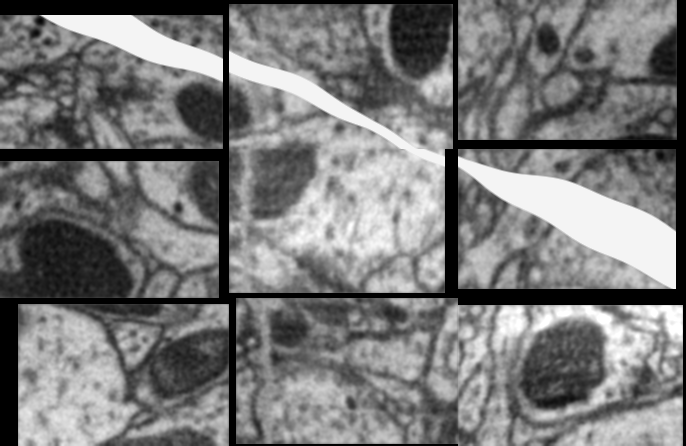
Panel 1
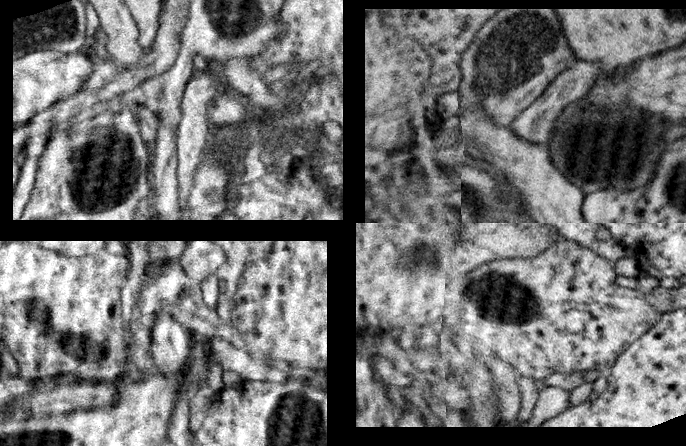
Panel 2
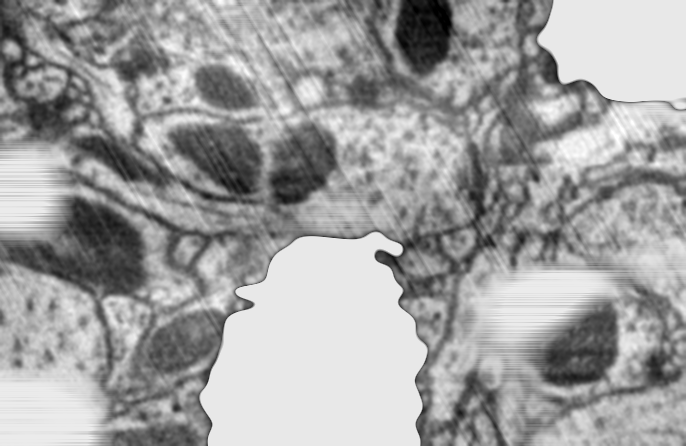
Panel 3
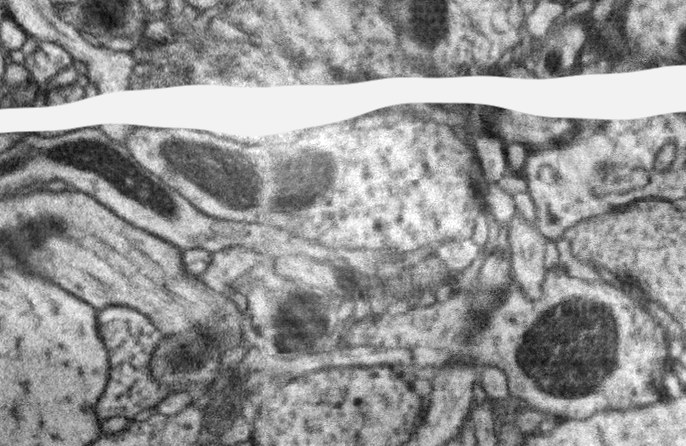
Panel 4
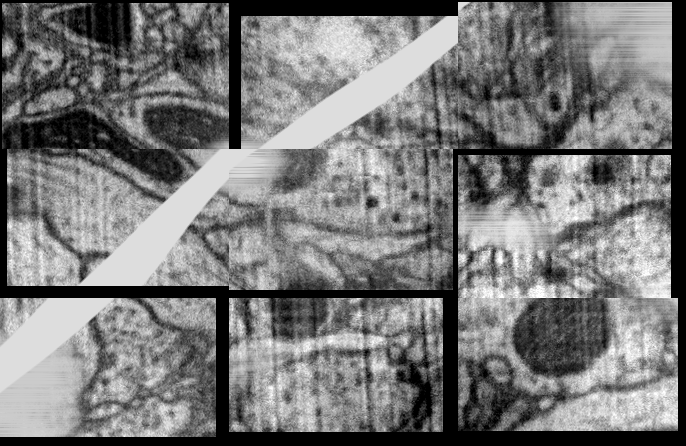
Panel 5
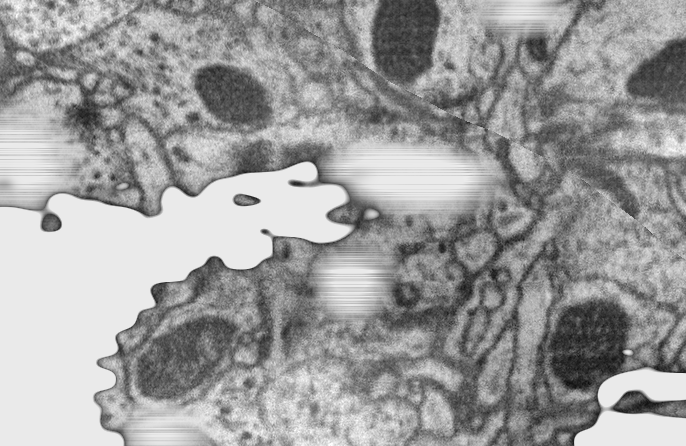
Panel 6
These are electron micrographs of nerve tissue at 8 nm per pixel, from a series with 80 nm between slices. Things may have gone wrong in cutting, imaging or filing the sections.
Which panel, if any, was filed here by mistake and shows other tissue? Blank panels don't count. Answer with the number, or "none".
none

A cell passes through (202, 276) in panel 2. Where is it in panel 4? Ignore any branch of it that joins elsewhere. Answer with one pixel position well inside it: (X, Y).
(460, 254)

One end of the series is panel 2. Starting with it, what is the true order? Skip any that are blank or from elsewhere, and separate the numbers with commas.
2, 6, 1, 3, 4, 5

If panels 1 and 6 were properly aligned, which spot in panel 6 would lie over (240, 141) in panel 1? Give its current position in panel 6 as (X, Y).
(262, 132)

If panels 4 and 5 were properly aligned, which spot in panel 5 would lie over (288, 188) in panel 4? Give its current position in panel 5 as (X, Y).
(290, 168)

